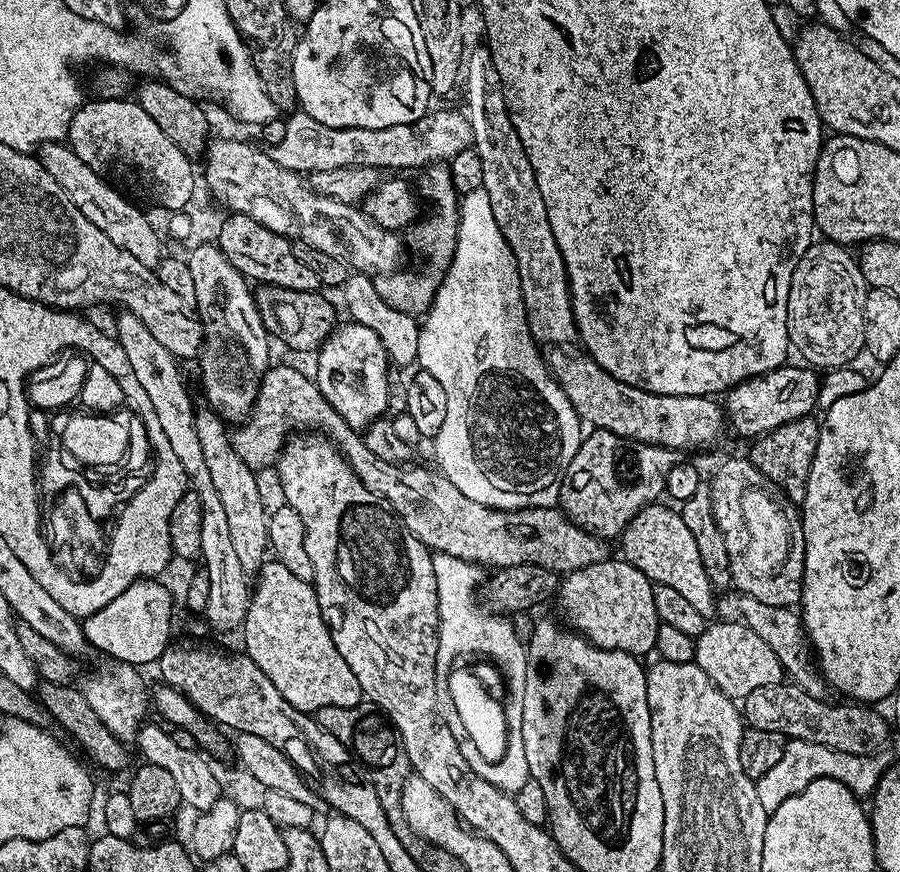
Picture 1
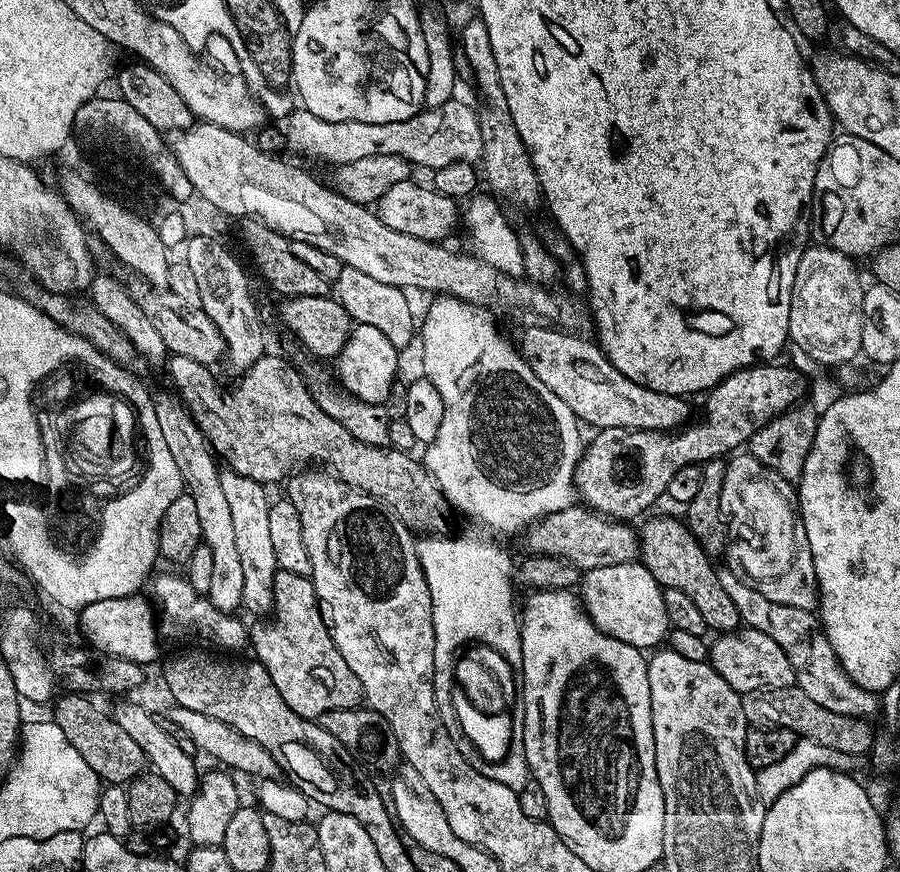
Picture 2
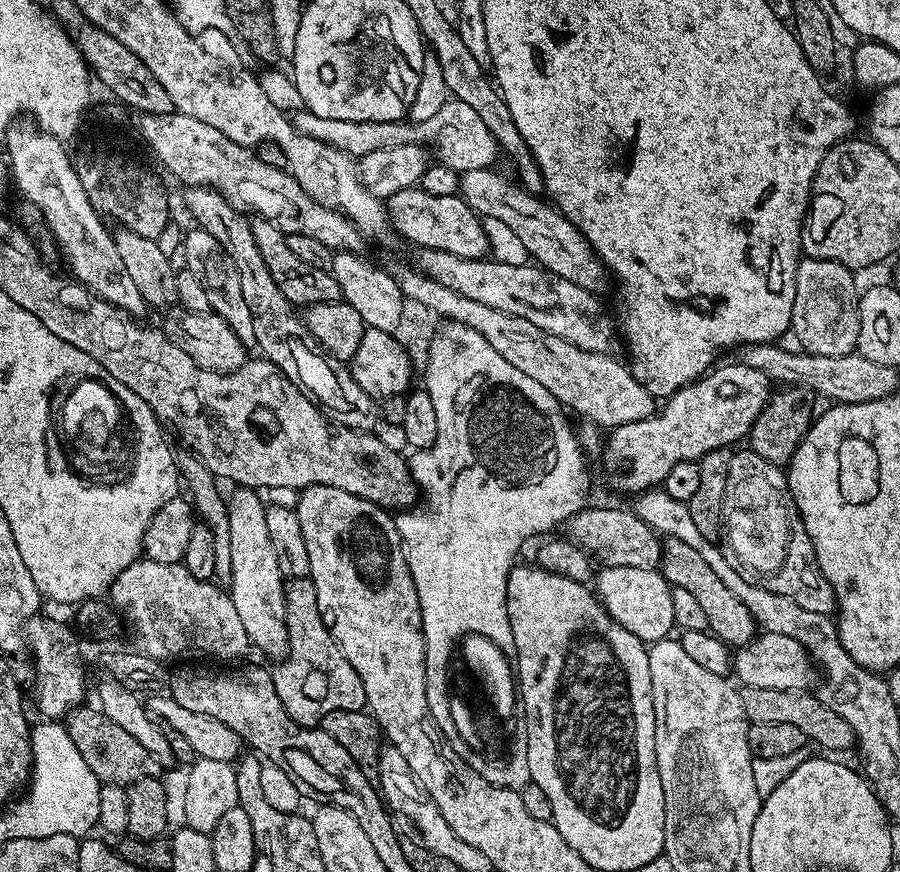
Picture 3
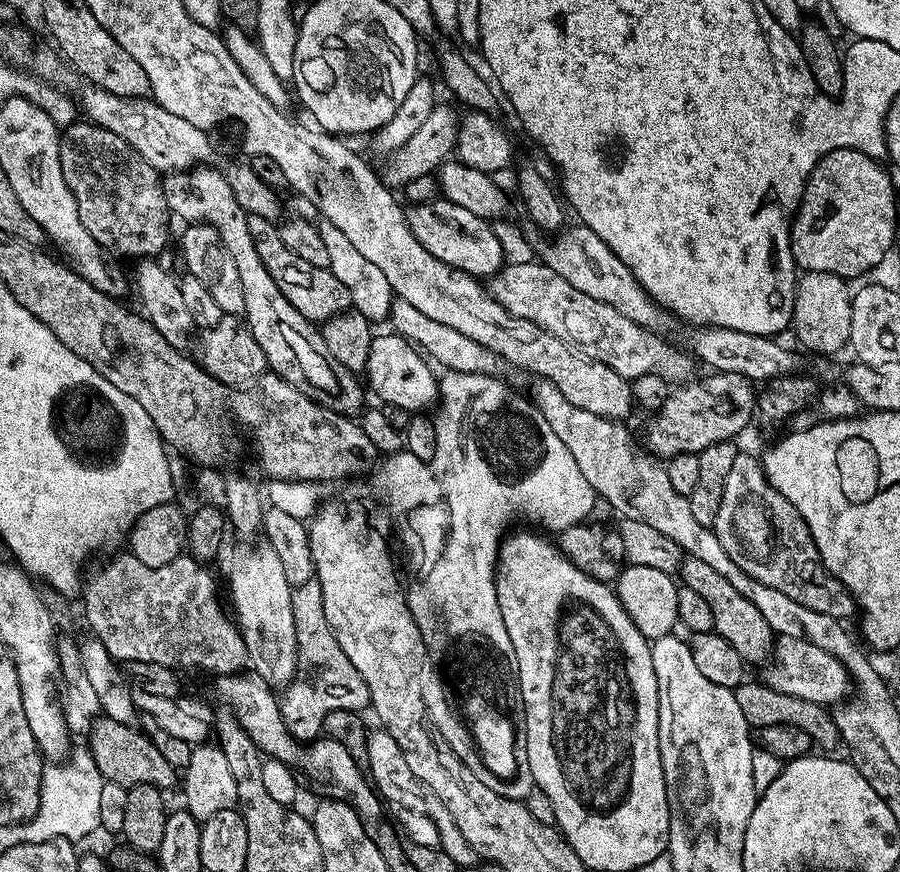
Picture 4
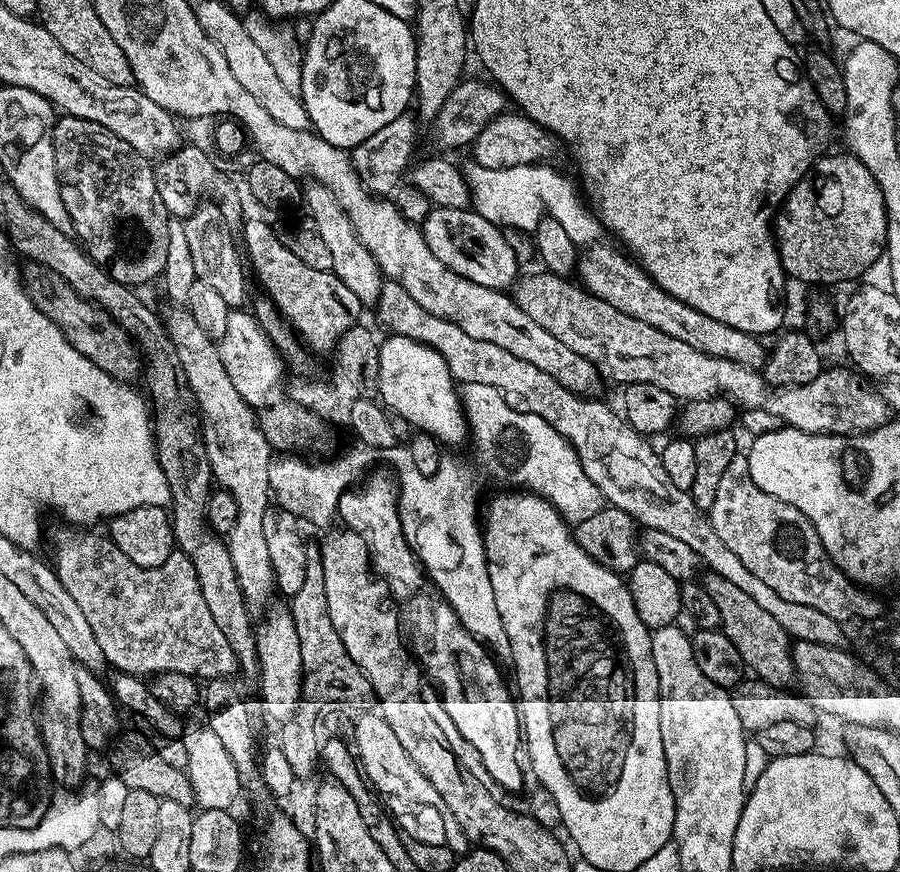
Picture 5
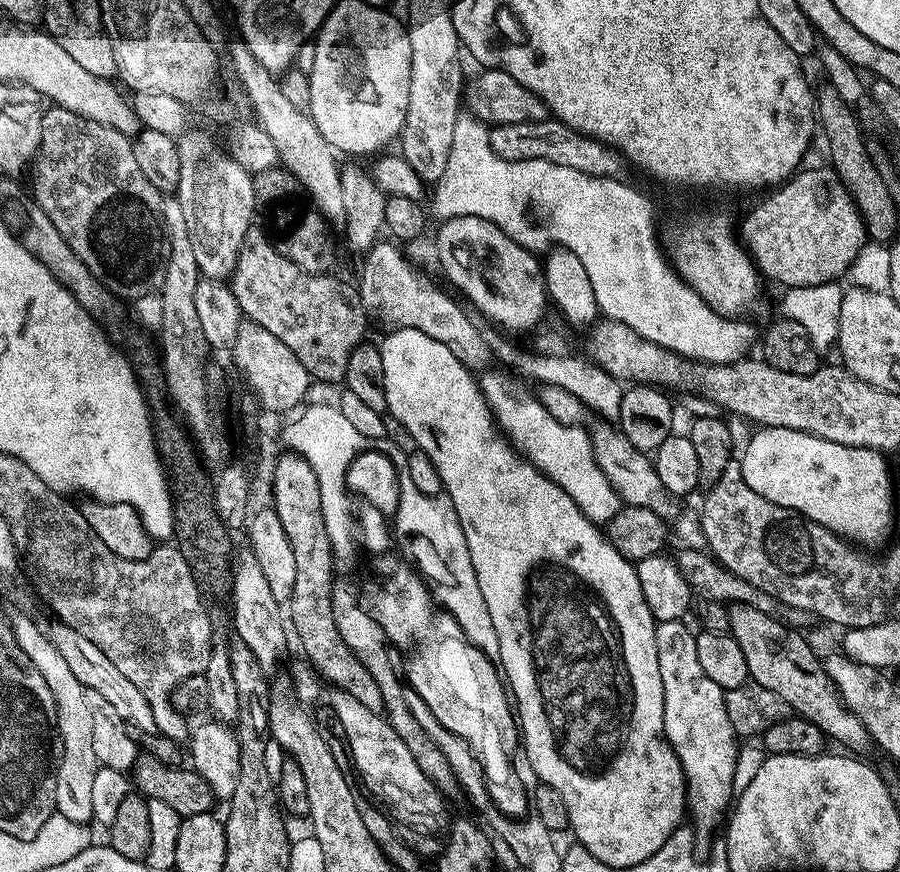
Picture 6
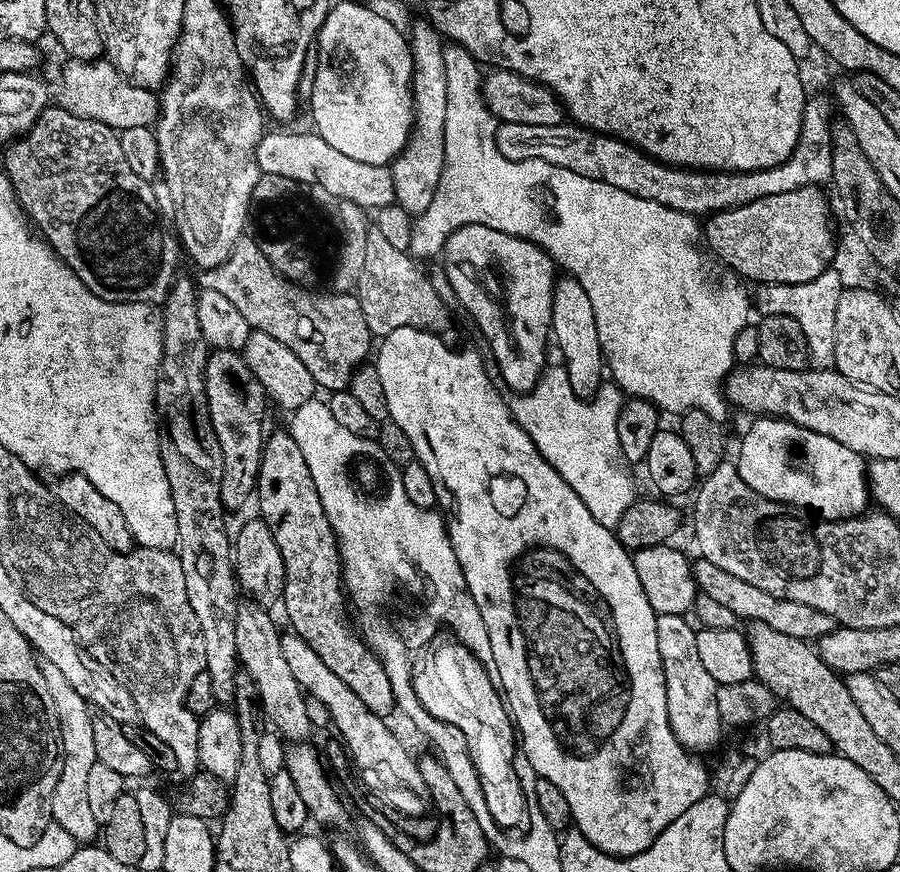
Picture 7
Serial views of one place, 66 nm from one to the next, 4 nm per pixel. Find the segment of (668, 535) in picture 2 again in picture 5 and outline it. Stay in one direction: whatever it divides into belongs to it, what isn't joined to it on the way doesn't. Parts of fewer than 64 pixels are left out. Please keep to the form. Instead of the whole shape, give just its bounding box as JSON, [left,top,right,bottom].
[702,574,794,690]

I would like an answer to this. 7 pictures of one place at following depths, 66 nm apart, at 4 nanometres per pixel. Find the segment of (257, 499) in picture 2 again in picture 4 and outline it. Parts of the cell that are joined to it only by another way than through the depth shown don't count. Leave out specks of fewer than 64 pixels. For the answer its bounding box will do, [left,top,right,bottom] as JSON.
[219,542,298,686]

